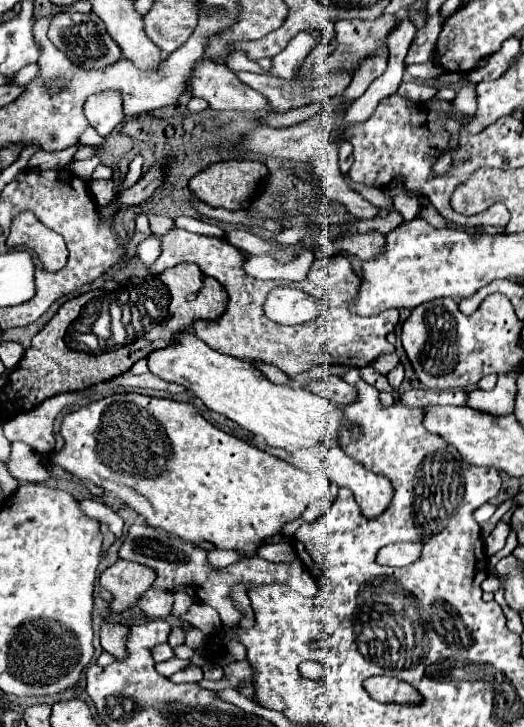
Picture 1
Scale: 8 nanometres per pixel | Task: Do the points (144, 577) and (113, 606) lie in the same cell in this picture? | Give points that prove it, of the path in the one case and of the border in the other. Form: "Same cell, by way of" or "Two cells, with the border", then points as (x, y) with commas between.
Same cell, by way of (131, 593)

